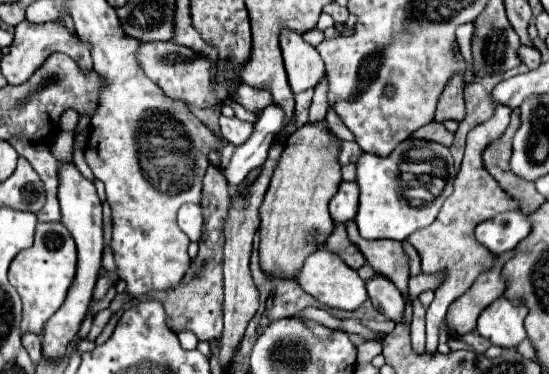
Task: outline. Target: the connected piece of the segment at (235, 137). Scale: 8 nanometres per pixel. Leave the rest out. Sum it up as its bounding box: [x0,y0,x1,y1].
[219,116,253,146]

